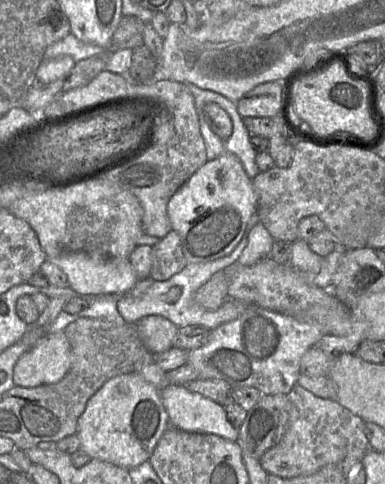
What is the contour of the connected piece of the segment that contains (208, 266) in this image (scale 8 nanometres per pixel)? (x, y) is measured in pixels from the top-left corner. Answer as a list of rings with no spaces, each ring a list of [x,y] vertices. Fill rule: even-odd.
[[[257,213],[251,216],[242,239],[226,256],[206,263],[187,263],[180,272],[166,281],[157,281],[150,277],[138,280],[128,293],[118,296],[119,298],[116,301],[118,312],[125,322],[130,324],[136,325],[142,318],[149,315],[160,315],[179,328],[197,325],[208,330],[213,330],[222,324],[235,320],[245,310],[244,306],[237,301],[228,298],[217,309],[207,310],[195,301],[194,295],[215,273],[239,260],[248,244],[248,237],[253,226],[259,221]]]

